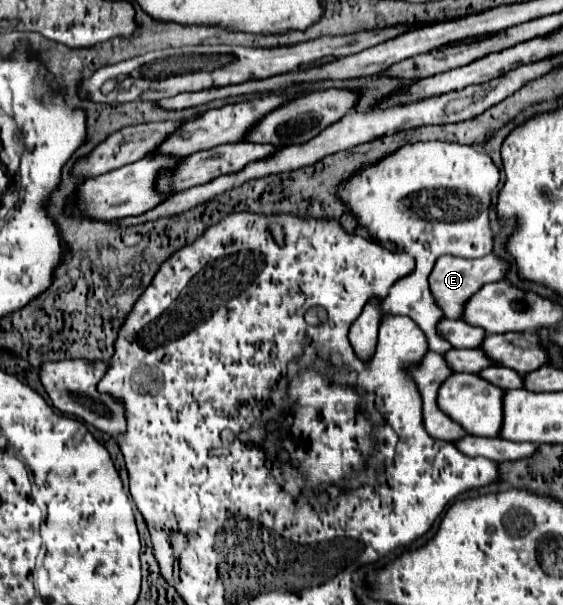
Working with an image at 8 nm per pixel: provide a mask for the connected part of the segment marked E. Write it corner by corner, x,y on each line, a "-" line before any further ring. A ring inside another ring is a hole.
488,254
484,258
476,258
476,260
442,256
436,260
436,266
430,272
428,282
430,282
432,296
434,296
436,304
440,306
442,314
450,320
456,320
456,318
460,318
460,308
464,308
464,300
468,300
468,296
472,296
472,292
478,292
484,284
502,280
506,270
508,270
508,264
502,262
500,258
496,258
494,254

